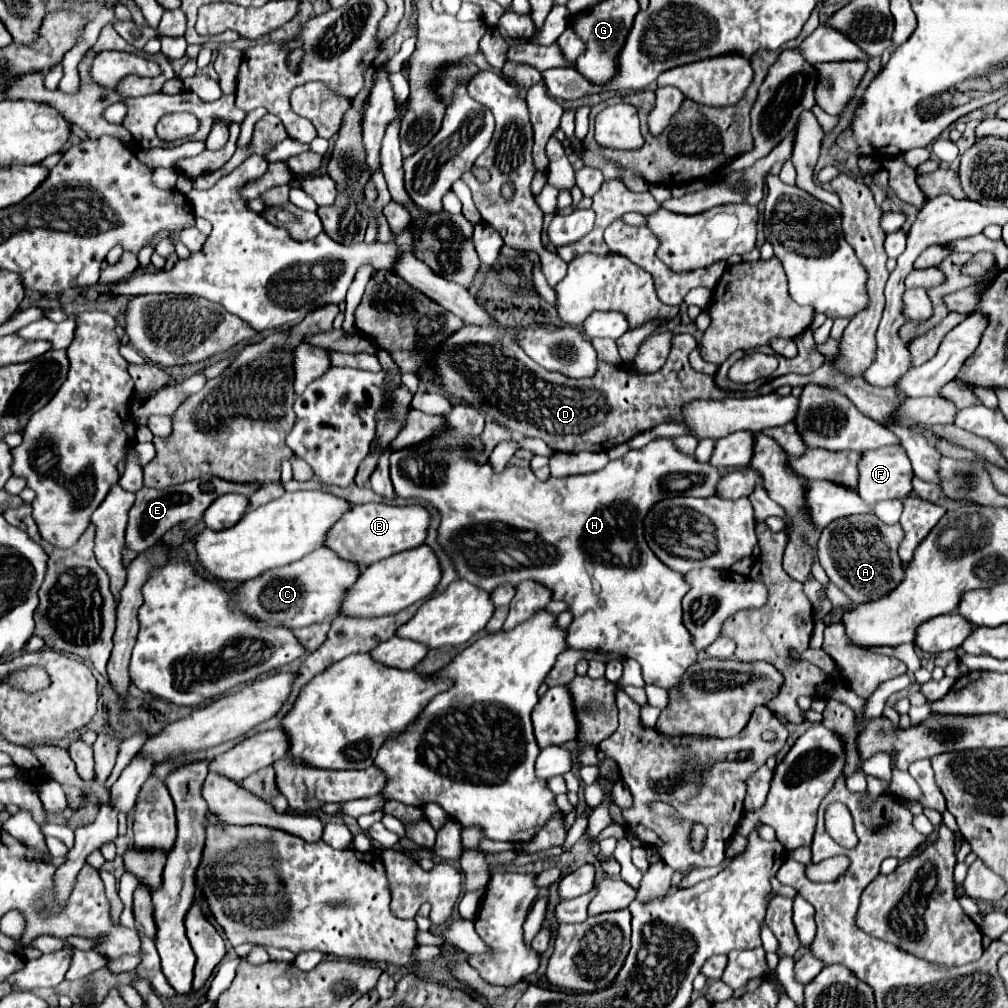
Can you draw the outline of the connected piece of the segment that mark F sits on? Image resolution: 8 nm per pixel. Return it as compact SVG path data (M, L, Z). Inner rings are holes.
M884 446L876 450L862 452L862 458L858 462L858 494L866 504L876 504L880 500L888 498L904 498L912 492L912 466L906 456L906 450L902 446Z

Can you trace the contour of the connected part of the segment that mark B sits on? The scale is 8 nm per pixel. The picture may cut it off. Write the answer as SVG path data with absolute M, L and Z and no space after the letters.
M362 504L352 506L326 534L324 546L338 552L342 560L358 566L370 566L382 558L402 550L416 548L426 538L430 514L422 506L388 506L388 504Z

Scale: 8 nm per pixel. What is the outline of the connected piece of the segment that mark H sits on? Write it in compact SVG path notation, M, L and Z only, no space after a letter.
M456 404L448 414L444 414L444 432L442 432L442 436L436 434L434 438L426 440L424 444L418 444L418 476L414 476L414 478L408 472L404 472L404 468L402 468L404 460L410 458L414 454L414 450L408 450L408 448L394 450L390 454L390 478L392 478L392 484L394 484L396 496L400 496L400 498L420 498L420 500L432 504L440 512L438 544L450 556L450 560L452 560L452 564L454 564L454 568L456 568L456 572L458 572L458 576L462 580L468 580L470 584L476 584L486 592L494 592L502 584L518 586L524 580L534 580L534 582L546 586L552 592L552 600L566 602L568 604L568 612L572 614L572 624L568 626L568 636L566 636L568 646L574 648L574 650L606 650L606 652L616 652L620 656L626 656L626 658L634 658L642 666L644 682L648 682L644 686L648 702L658 706L658 708L666 708L668 694L662 688L670 688L670 686L678 684L682 672L690 664L696 662L696 650L690 644L690 634L682 624L682 608L680 608L680 600L688 592L688 584L682 580L682 574L666 568L666 564L662 564L656 558L656 554L644 544L644 518L646 518L646 512L650 512L654 504L658 504L660 500L666 500L666 498L674 498L674 496L702 496L702 498L708 498L708 496L712 496L714 494L714 484L720 480L720 472L716 468L710 468L710 464L700 464L692 456L680 454L672 446L670 440L656 440L656 442L646 444L640 450L626 452L626 456L608 462L606 468L602 468L598 472L576 474L576 476L566 476L566 478L548 478L546 482L542 482L542 480L538 480L534 476L534 472L530 468L524 468L524 466L512 464L512 466L506 466L502 472L494 472L490 462L478 464L474 460L474 454L478 454L484 448L484 444L480 440L482 430L484 430L484 416L478 414L476 408Z

